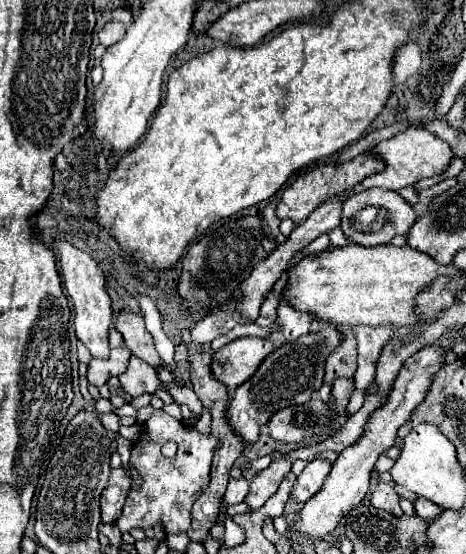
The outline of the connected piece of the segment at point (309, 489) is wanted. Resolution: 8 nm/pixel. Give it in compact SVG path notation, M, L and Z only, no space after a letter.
M313 460L313 462L309 462L305 466L305 470L297 476L297 482L291 488L289 498L293 502L299 502L299 504L307 502L313 494L317 494L321 490L321 486L323 486L329 470L331 470L331 464L325 462L325 460Z

